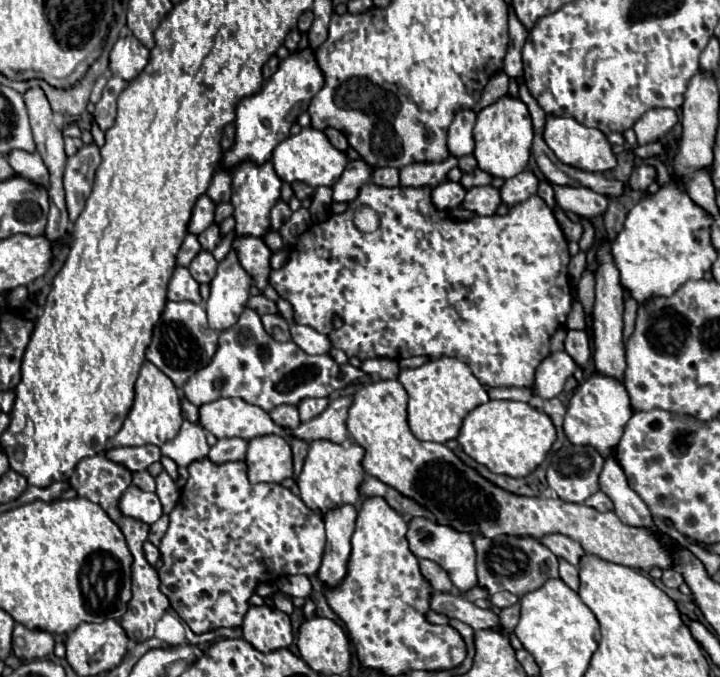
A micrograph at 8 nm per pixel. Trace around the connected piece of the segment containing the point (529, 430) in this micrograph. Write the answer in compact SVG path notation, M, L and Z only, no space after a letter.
M489 400L465 416L457 442L467 456L487 466L491 472L521 478L531 474L545 460L555 438L555 426L545 412L535 410L527 402Z

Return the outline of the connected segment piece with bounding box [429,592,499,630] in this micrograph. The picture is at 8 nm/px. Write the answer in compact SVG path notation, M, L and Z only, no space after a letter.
M433 592L429 598L429 604L431 604L431 610L445 614L447 618L457 618L457 620L469 624L473 630L499 626L495 612L483 610L455 592Z

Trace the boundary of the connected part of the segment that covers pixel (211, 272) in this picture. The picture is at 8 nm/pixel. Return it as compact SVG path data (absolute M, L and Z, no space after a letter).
M201 250L193 262L189 264L189 272L191 276L199 282L199 284L205 284L205 282L211 282L215 278L215 272L217 272L217 260L213 258L211 252L207 250Z

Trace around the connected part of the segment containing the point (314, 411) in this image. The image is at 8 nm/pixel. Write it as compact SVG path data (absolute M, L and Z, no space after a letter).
M307 398L303 400L297 408L299 408L299 416L301 416L301 422L307 422L315 416L319 416L329 404L329 398Z

